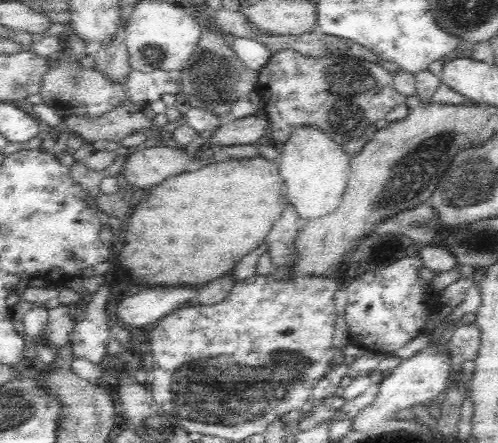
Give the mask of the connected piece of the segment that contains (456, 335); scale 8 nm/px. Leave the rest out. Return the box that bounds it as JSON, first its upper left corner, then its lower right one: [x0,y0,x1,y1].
[448,322,482,365]

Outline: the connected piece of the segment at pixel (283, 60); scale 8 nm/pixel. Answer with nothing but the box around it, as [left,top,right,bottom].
[254,50,407,159]

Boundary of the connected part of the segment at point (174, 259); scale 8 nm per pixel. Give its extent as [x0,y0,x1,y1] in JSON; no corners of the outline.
[120,156,286,288]

